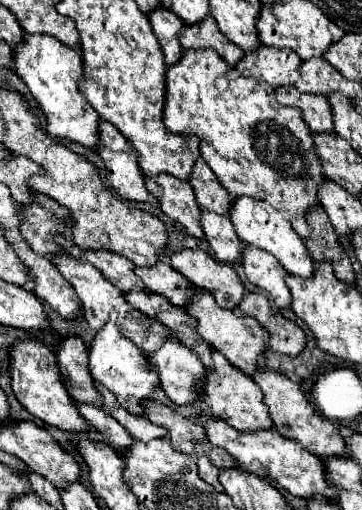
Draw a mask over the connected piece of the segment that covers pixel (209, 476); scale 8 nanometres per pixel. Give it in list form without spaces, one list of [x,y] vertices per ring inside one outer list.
[[[199,454],[197,458],[195,458],[195,462],[197,462],[197,468],[199,468],[199,476],[205,480],[205,482],[209,482],[217,492],[219,490],[223,490],[223,486],[219,484],[219,468],[217,466],[213,466],[209,460],[207,460],[207,456],[205,454]]]

